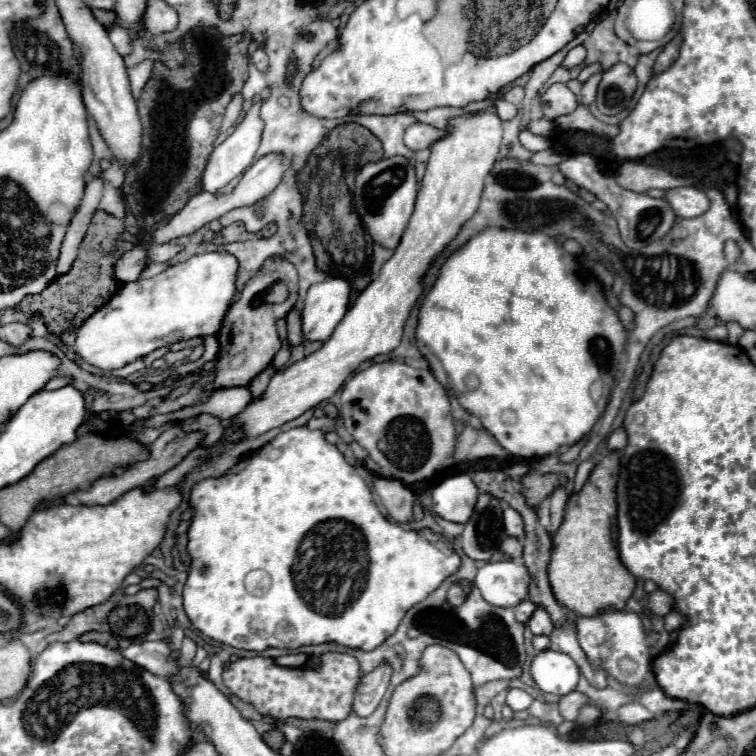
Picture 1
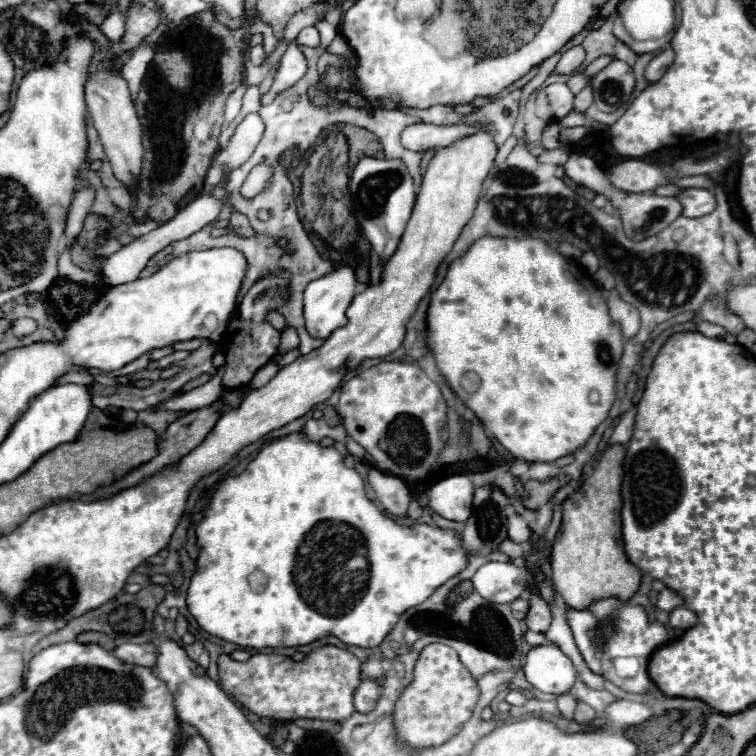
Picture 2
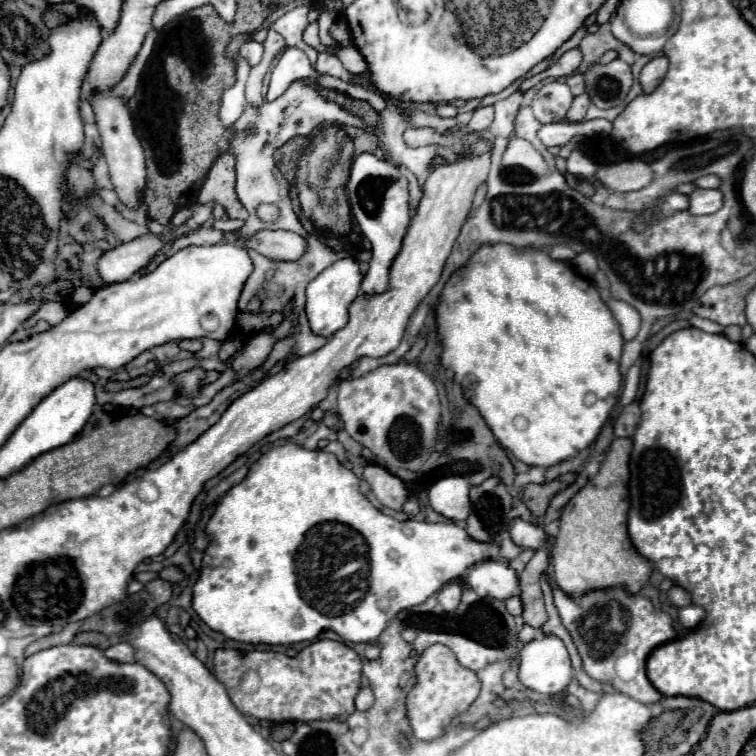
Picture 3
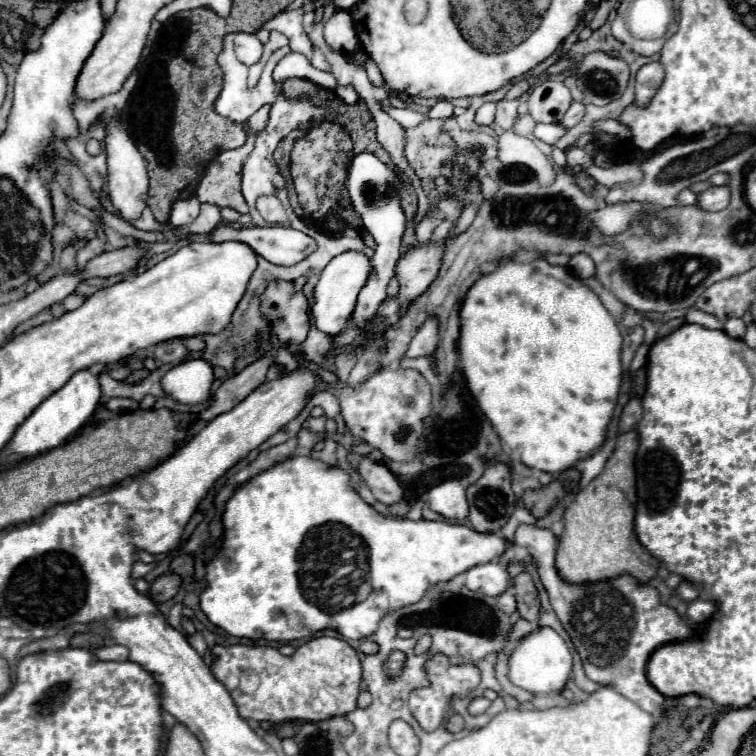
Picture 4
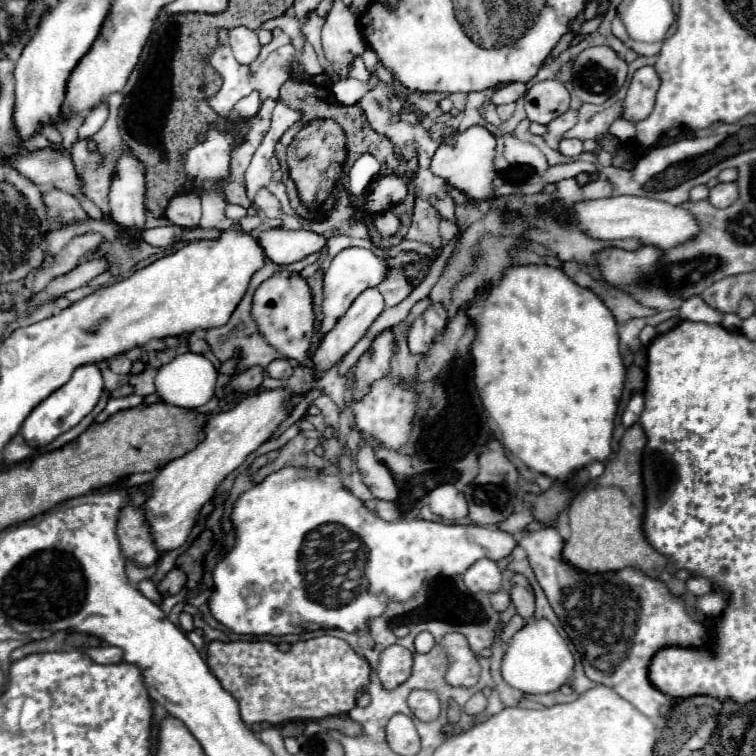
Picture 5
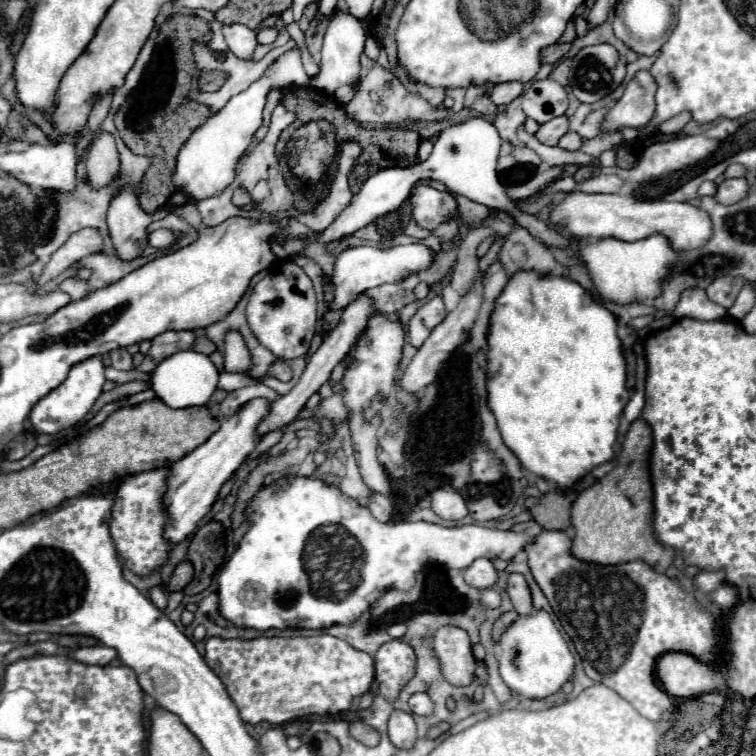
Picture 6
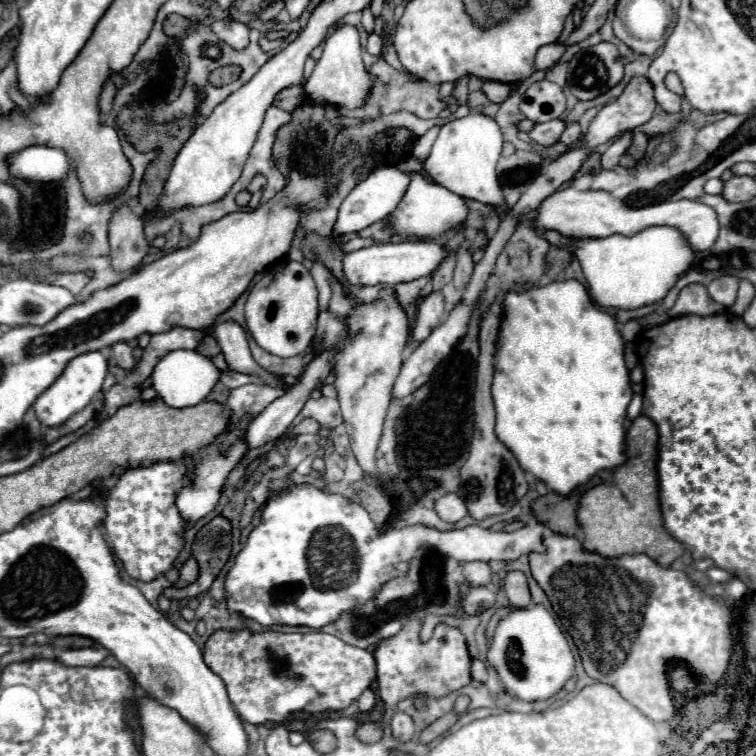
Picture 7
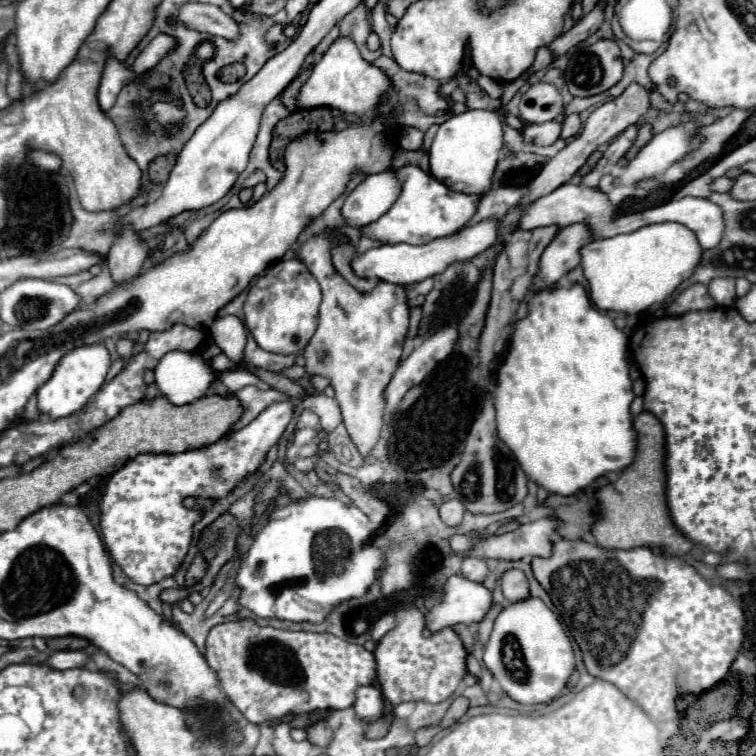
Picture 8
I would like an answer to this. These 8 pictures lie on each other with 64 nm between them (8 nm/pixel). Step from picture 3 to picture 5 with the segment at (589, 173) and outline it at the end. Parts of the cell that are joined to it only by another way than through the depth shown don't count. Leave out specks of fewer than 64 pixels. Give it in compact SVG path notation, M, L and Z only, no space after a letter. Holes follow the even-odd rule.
M562 140L560 142L560 152L564 156L574 158L574 156L580 156L584 152L584 148L582 148L582 142L580 140Z

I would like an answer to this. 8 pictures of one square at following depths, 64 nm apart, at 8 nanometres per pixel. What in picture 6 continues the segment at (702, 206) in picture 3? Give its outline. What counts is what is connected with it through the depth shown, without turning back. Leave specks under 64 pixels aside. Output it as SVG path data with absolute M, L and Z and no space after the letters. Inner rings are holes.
M744 178L724 180L724 182L718 186L714 198L716 198L716 202L728 206L728 204L740 202L740 200L746 196L746 190L748 190L748 186L746 186L746 180L744 180Z

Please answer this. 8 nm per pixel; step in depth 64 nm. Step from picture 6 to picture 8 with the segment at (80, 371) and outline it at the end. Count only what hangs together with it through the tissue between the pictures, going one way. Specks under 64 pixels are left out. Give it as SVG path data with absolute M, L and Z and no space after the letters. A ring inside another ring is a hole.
M92 344L74 348L60 360L52 378L38 390L38 412L48 414L52 420L80 412L88 404L88 400L102 388L108 368L110 368L110 354L106 346Z

